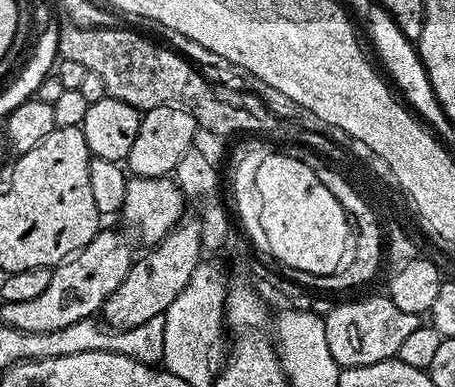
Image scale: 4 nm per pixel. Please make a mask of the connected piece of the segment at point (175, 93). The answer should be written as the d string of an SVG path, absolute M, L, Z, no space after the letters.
M69 21L62 23L58 27L60 36L56 42L59 58L84 65L90 73L98 73L107 98L126 101L126 105L141 113L159 107L182 109L194 117L201 132L209 131L212 135L252 137L259 129L260 119L250 108L223 99L228 97L201 77L199 71L171 47L156 44L136 31L124 31L123 26L96 29L79 28Z

